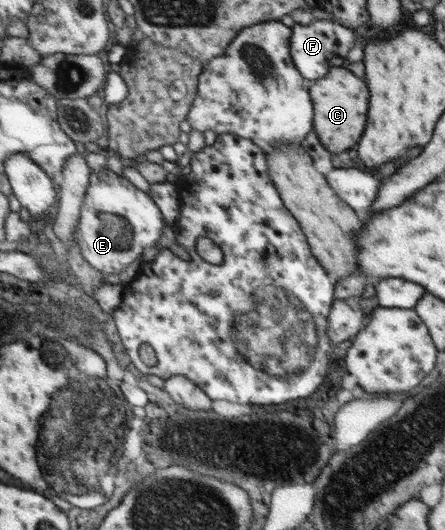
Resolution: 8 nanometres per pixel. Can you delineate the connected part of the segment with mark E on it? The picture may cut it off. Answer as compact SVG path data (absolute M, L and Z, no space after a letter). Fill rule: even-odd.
M109 169L106 171L92 170L90 181L91 184L85 195L79 224L74 232L75 240L80 247L84 260L94 268L103 274L119 274L121 270L125 270L125 266L129 266L137 258L141 259L141 254L145 252L145 248L152 248L156 242L161 240L167 220L160 206L153 200L148 191L139 190L137 186L130 184L123 175L119 176Z

